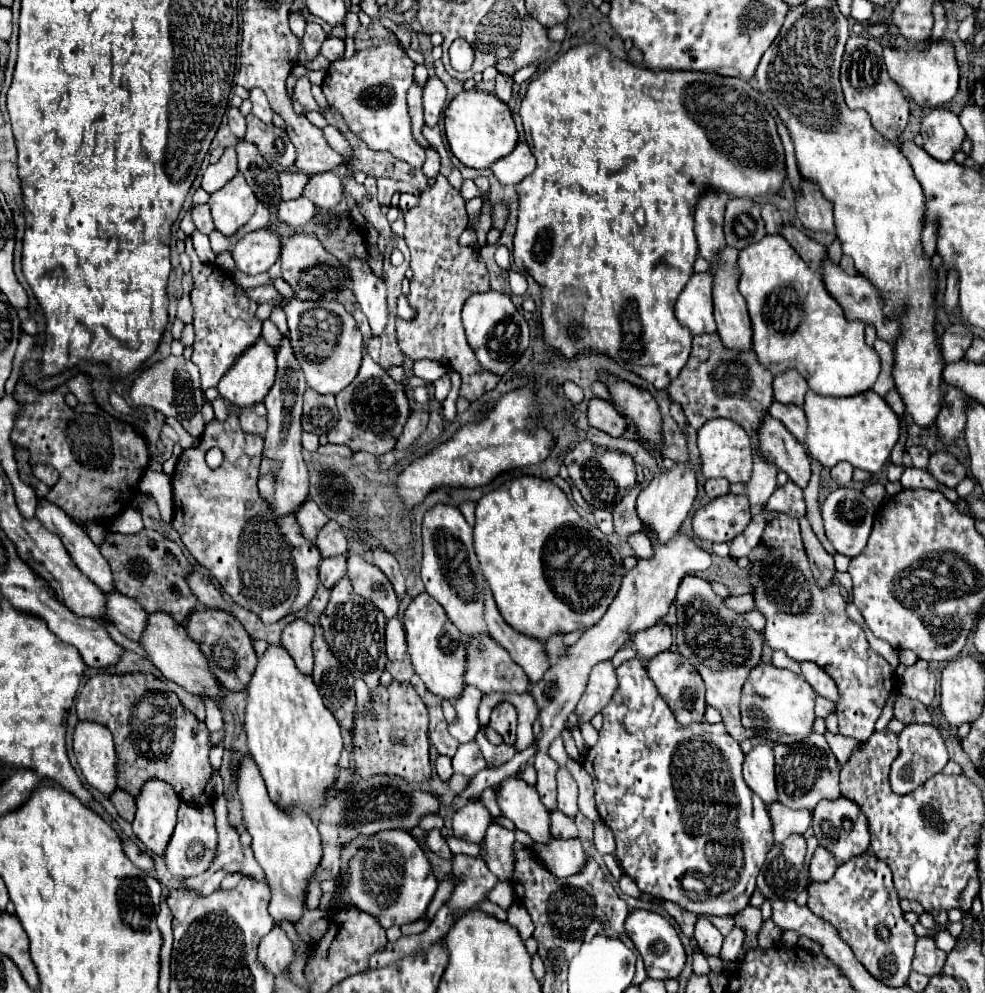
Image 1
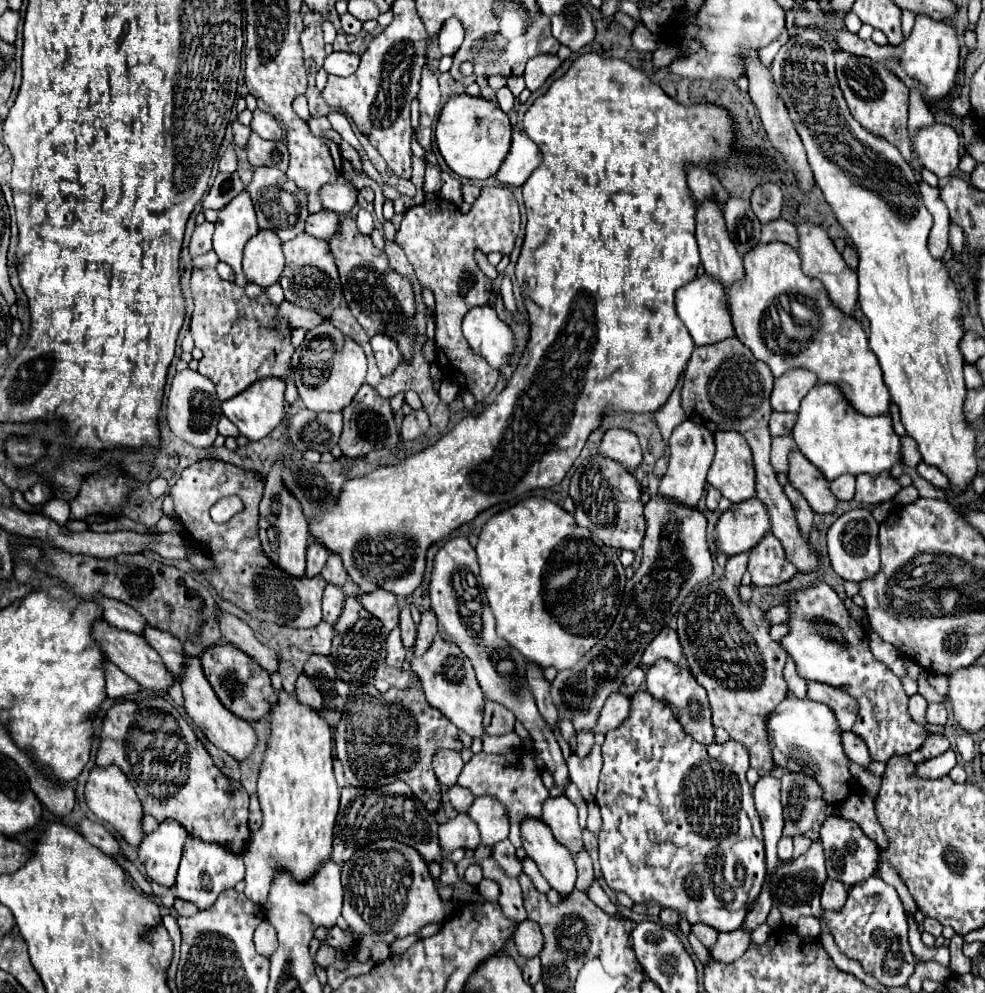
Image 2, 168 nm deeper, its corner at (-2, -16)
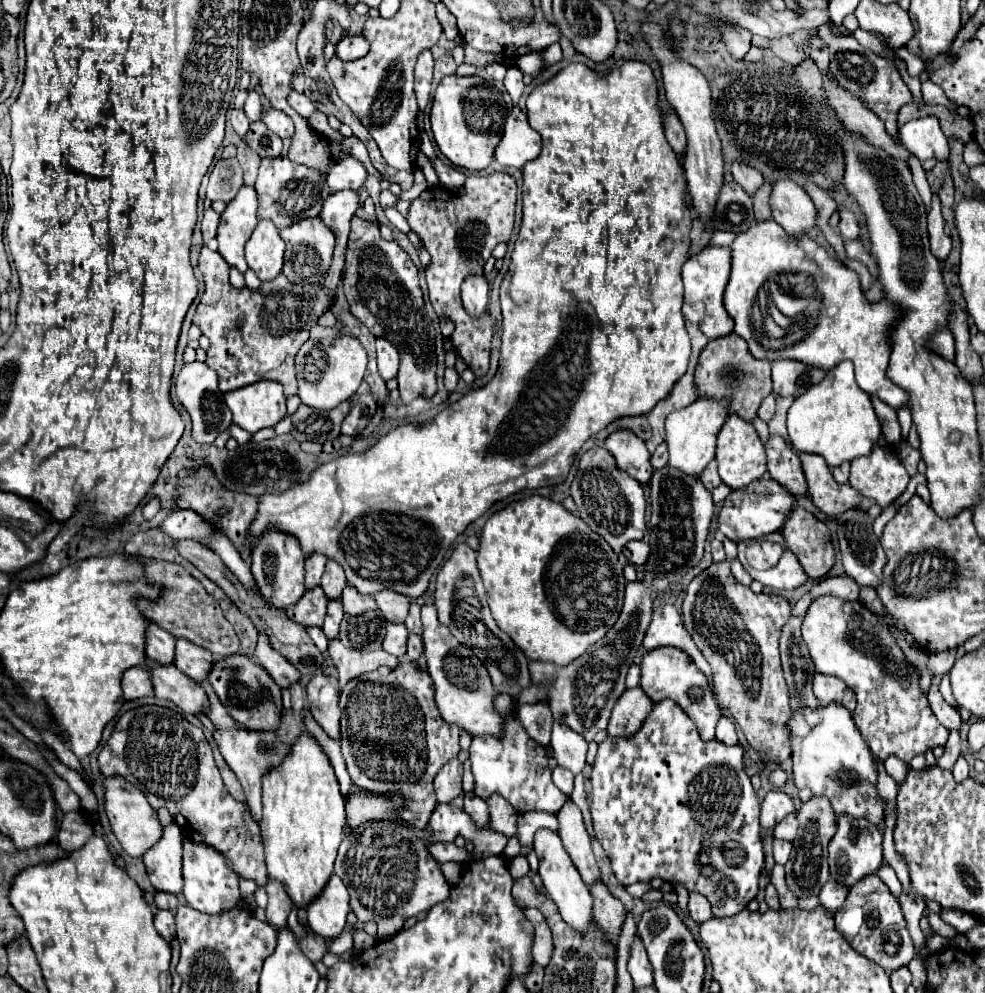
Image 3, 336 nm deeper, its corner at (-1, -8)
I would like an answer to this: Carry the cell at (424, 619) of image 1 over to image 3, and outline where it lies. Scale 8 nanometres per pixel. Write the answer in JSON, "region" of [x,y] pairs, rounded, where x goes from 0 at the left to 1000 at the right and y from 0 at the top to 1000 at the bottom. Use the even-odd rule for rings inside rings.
{"region":[[[441,608],[428,610],[428,628],[430,628],[430,638],[428,638],[430,661],[443,693],[443,701],[441,701],[443,711],[451,727],[467,731],[477,741],[508,743],[512,735],[512,723],[502,713],[502,703],[506,701],[506,695],[499,691],[493,671],[481,661],[481,657],[475,651],[467,649],[463,642],[459,649],[459,638],[453,630],[445,626]]]}

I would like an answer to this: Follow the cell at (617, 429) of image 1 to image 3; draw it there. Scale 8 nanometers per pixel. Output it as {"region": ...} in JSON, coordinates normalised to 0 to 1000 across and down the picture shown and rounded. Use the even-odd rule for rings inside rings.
{"region":[[[623,435],[615,441],[613,451],[621,455],[629,473],[646,481],[650,487],[660,487],[664,471],[660,467],[660,455],[648,439],[642,435]]]}

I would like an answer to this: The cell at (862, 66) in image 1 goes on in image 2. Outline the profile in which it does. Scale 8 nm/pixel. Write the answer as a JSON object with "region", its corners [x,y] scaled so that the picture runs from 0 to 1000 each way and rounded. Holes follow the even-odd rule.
{"region":[[[856,50],[850,52],[850,79],[866,119],[880,131],[896,137],[921,161],[925,155],[923,135],[921,135],[923,89],[919,85],[913,85],[913,81],[909,81],[909,77],[905,77],[905,73],[901,73],[901,68],[896,68],[894,64],[888,64],[882,58],[862,54]]]}

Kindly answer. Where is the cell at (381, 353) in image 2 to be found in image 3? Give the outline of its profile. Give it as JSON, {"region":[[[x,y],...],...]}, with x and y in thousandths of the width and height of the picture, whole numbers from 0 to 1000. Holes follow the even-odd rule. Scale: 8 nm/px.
{"region":[[[384,340],[382,342],[382,354],[384,354],[386,379],[390,383],[402,381],[402,375],[404,375],[404,352],[392,340]]]}

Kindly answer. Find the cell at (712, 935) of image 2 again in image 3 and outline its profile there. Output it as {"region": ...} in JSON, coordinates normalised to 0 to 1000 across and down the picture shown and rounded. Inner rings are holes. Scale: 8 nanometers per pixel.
{"region":[[[701,898],[698,918],[701,918],[701,924],[707,926],[707,928],[711,928],[711,931],[717,928],[717,926],[721,926],[721,922],[723,922],[721,908],[719,908],[717,902],[713,902],[711,898]]]}

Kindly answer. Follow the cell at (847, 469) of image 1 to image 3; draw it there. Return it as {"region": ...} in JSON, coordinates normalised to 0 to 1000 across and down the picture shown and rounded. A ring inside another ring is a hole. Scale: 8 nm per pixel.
{"region":[[[855,465],[853,469],[849,469],[849,471],[845,473],[845,477],[847,477],[847,483],[849,483],[851,487],[859,487],[861,481],[863,481],[863,465]]]}

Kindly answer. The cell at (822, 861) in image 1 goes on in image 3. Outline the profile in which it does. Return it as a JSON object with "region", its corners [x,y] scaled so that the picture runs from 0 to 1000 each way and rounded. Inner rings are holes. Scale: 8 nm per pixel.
{"region":[[[841,886],[841,888],[835,892],[832,900],[830,900],[832,910],[835,910],[837,914],[841,914],[843,918],[855,916],[855,910],[857,910],[859,902],[861,902],[861,894],[855,892],[855,890],[847,890],[847,886]]]}

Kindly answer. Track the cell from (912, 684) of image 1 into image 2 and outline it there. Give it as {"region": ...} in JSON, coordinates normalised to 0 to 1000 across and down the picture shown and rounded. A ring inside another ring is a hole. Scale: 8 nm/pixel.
{"region":[[[943,707],[941,711],[941,727],[957,731],[961,727],[961,715],[955,707]]]}

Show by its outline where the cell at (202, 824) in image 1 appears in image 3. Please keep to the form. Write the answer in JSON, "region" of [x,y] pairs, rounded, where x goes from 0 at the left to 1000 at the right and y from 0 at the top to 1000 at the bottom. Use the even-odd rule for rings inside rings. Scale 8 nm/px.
{"region":[[[191,846],[187,850],[185,866],[187,866],[187,898],[185,900],[191,912],[195,912],[201,918],[217,922],[238,914],[246,906],[244,894],[242,894],[242,882],[238,882],[238,878],[229,874],[227,866],[217,858],[217,854],[209,854],[209,850],[197,850]]]}

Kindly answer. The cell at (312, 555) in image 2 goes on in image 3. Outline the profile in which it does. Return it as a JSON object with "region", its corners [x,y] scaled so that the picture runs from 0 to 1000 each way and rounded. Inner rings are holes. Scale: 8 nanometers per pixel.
{"region":[[[319,558],[315,562],[310,564],[310,592],[311,594],[317,594],[325,588],[325,582],[327,582],[327,576],[329,576],[329,568],[331,568],[331,562],[327,558]]]}

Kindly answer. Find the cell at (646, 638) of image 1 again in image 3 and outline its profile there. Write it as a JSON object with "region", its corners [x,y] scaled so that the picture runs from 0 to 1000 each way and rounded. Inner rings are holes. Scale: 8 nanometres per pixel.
{"region":[[[672,608],[672,610],[664,612],[662,626],[654,640],[656,655],[670,653],[670,651],[684,651],[684,653],[694,655],[707,667],[707,671],[719,681],[721,669],[715,665],[715,661],[707,653],[703,640],[696,636],[696,632],[692,628],[692,620],[688,618],[688,614],[682,608]]]}

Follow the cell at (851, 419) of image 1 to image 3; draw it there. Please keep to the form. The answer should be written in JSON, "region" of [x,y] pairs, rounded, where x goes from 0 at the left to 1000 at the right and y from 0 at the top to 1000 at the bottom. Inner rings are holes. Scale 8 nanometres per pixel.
{"region":[[[863,363],[849,367],[839,375],[832,387],[822,389],[806,403],[800,413],[800,439],[808,455],[830,457],[843,471],[885,455],[895,439],[895,431],[883,407],[883,399],[879,399],[867,383],[867,367],[863,367]]]}

